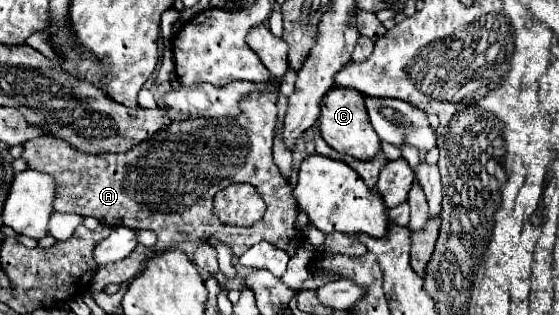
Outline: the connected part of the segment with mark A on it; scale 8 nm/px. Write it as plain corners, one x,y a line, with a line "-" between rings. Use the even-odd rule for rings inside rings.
278,90
262,93
250,93
240,104
242,114
236,118
196,118
186,122
172,122
158,130
150,140
136,144
132,150
124,154
84,154
74,150
68,142
52,136
40,136
24,144
24,158
28,166
38,172
46,172
54,176
58,184
58,196
54,202
56,212
72,212
80,216
92,216
108,226
130,226
130,228
146,228
156,232
158,242
150,250
150,258
156,252
168,250
168,246
178,246
188,240
220,240
232,248
236,256
242,256
256,242
270,242
282,250
286,250
286,240
296,235
294,222
297,217
297,203
292,196
292,188
278,172
272,160
272,140
276,130
276,102
-
242,182
252,184
258,194
266,202
266,216
248,228
234,228
230,224
218,222
214,216
214,194
228,184

